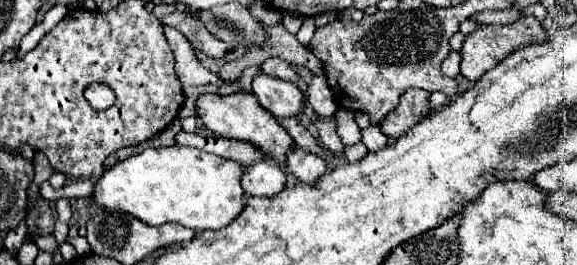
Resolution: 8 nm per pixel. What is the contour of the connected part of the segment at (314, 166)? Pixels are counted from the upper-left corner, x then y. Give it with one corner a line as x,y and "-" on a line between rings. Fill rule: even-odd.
293,147
291,153
287,155
287,167
289,171
295,175
295,179
299,183
305,183
305,185
315,185
327,171
327,165
321,157
313,155
313,153
307,153
299,147

